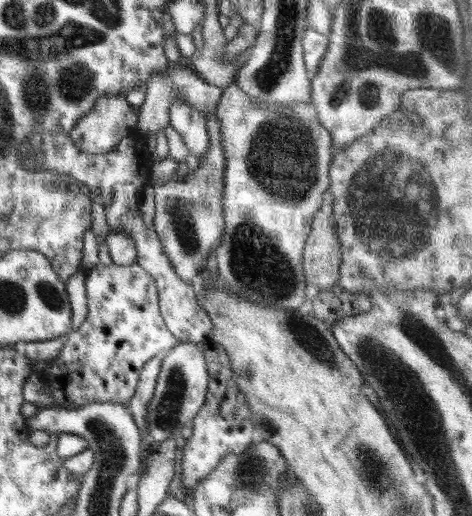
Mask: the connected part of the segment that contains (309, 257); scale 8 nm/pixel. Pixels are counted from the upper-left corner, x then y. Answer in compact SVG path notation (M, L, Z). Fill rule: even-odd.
M326 206L324 208L320 207L319 211L314 215L303 250L302 272L304 272L304 276L308 280L308 284L314 284L318 290L327 291L338 283L341 254L341 242L333 221L333 212L328 212Z

